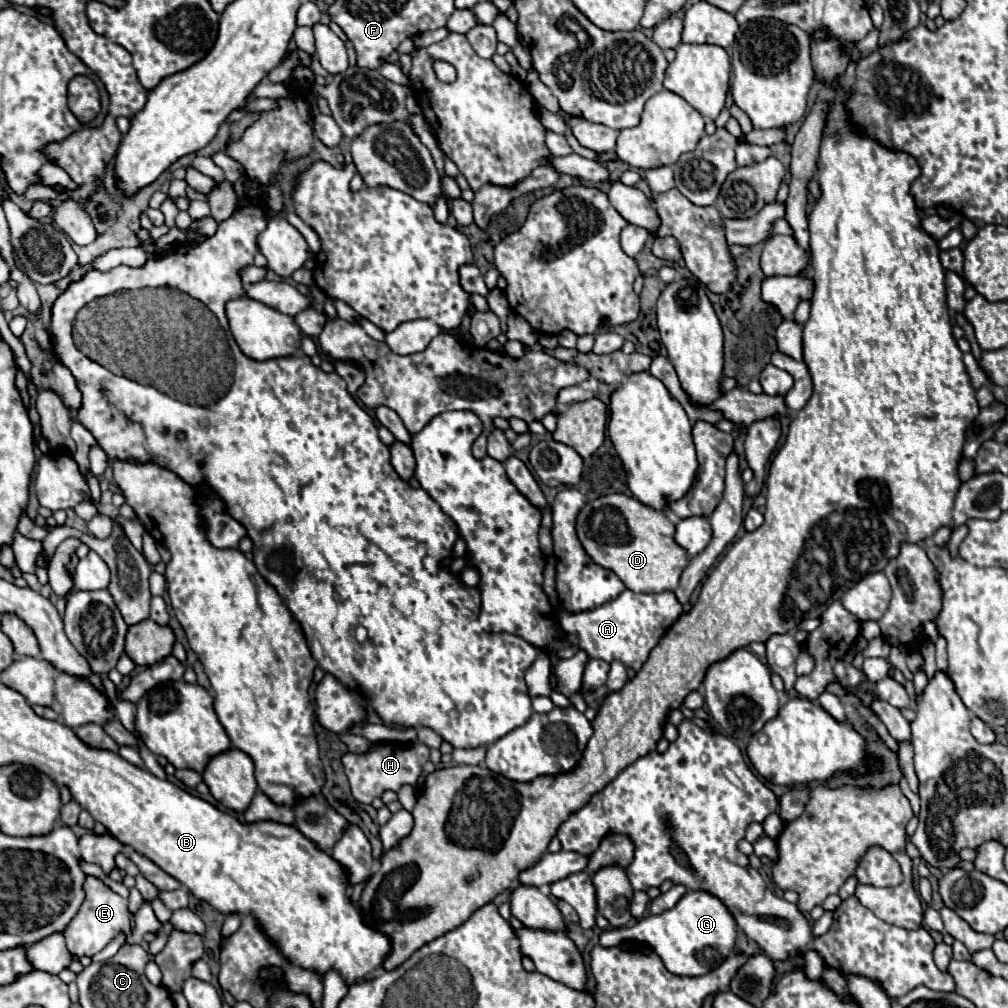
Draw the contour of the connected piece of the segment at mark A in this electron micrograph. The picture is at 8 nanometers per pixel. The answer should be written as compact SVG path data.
M625 589L617 599L607 601L605 605L585 611L585 613L567 613L561 611L561 627L567 633L579 637L577 649L585 649L589 657L603 661L621 661L633 671L639 671L647 661L651 649L659 643L665 631L683 615L683 605L673 591L661 593L633 593Z

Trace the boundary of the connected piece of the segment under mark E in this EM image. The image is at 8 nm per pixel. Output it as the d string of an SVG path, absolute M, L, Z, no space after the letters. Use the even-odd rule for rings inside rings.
M87 875L85 883L83 883L83 891L85 891L85 901L79 909L79 913L71 919L71 923L67 925L67 929L63 931L65 935L65 943L67 949L79 957L89 955L93 957L95 953L99 953L119 931L129 933L131 927L131 917L127 911L127 899L119 897L117 893L111 891L111 887L107 887L99 877Z

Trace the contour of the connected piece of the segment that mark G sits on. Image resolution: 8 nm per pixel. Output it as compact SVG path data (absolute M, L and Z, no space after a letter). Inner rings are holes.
M689 891L673 909L661 915L643 917L635 927L604 930L599 937L599 945L615 947L625 940L641 941L653 947L653 951L663 959L667 971L673 975L697 977L713 971L725 961L725 957L735 947L735 937L735 919L727 907L705 891Z

